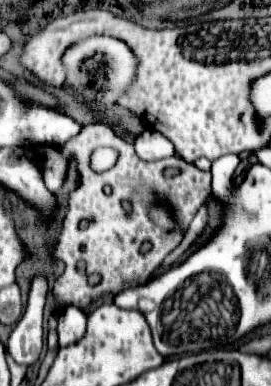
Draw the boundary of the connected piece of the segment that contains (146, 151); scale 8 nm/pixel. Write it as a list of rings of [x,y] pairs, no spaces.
[[[145,130],[135,138],[135,152],[141,160],[159,160],[175,154],[175,148],[157,130]]]

